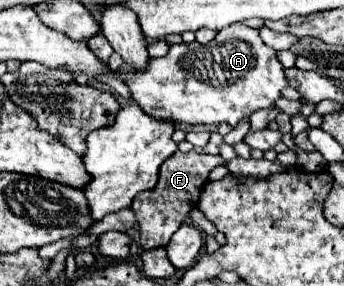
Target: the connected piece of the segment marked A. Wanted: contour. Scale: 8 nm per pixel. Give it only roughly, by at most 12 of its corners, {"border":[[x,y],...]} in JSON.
{"border":[[255,28],[119,74],[155,120],[231,124],[287,86]]}

